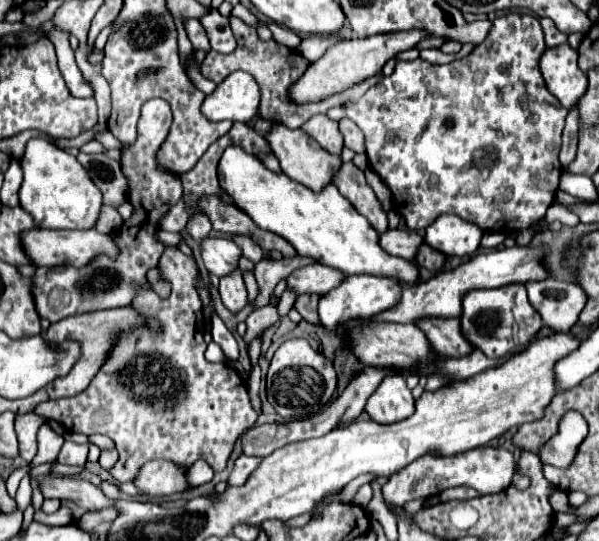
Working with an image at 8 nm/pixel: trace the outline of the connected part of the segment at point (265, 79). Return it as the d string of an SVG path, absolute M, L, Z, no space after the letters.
M231 17L231 29L233 29L233 35L235 35L235 39L237 39L237 49L235 49L233 53L229 53L229 55L215 53L215 51L207 53L207 57L205 57L203 65L201 65L203 77L207 77L207 79L211 79L211 81L215 81L215 83L221 83L227 75L231 75L231 73L237 71L237 69L239 69L239 71L247 71L249 75L255 77L257 85L263 87L263 101L259 103L259 115L265 117L265 119L275 119L275 121L283 123L283 125L289 127L289 129L301 127L311 115L315 115L315 113L325 113L329 107L337 107L337 105L343 105L343 103L355 103L369 87L373 87L373 85L379 81L379 75L377 75L377 77L371 77L369 81L363 81L361 85L355 85L353 89L347 89L345 93L333 95L331 99L325 99L325 101L321 101L321 103L303 105L303 107L301 107L301 105L293 105L293 103L287 99L287 89L289 89L289 85L291 85L293 81L297 81L297 79L305 73L309 61L307 61L303 55L299 55L297 51L293 51L293 49L289 49L289 47L285 47L285 45L279 45L279 43L273 41L273 39L271 39L271 41L261 41L259 35L257 35L257 31L255 31L255 27L245 25L245 23L243 23L241 19L237 19L237 17Z

